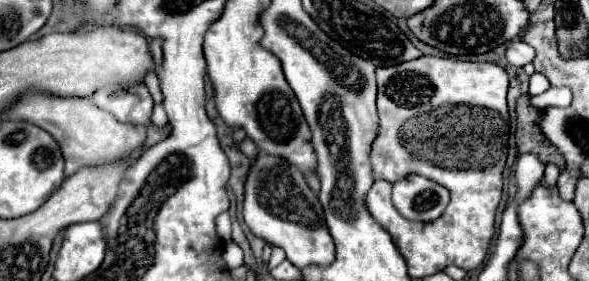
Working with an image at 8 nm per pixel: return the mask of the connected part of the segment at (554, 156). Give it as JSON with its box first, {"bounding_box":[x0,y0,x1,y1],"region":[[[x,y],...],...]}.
{"bounding_box":[517,95,563,169],"region":[[[529,95],[521,97],[517,101],[517,147],[519,153],[535,153],[543,163],[555,163],[559,169],[563,169],[563,157],[559,151],[545,139],[541,129],[537,127],[541,119],[541,111],[529,107]]]}

